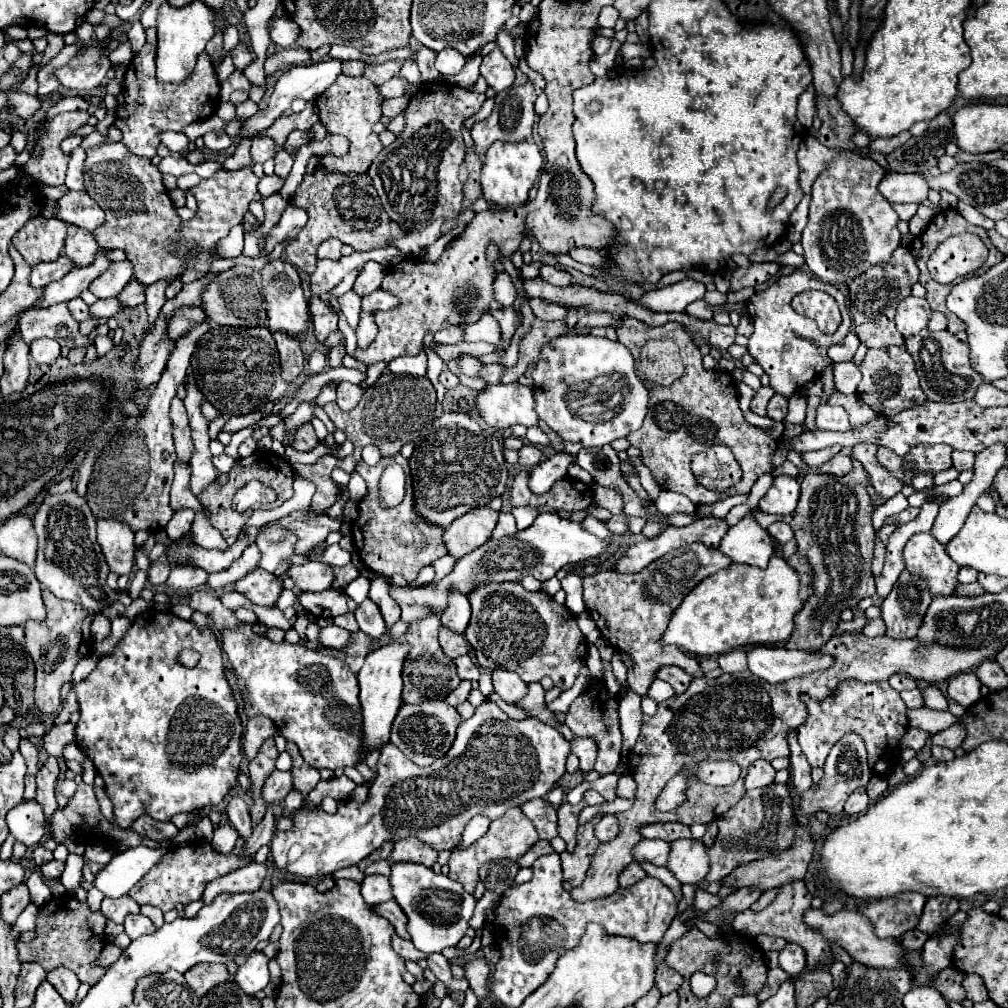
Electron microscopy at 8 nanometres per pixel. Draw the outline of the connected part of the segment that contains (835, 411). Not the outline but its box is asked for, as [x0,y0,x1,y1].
[817,406,849,430]

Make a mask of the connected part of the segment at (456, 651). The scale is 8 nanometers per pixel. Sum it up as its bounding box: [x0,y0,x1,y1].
[439,626,467,660]

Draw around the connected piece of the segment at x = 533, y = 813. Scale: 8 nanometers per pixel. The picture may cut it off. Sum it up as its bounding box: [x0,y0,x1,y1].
[521,798,557,840]

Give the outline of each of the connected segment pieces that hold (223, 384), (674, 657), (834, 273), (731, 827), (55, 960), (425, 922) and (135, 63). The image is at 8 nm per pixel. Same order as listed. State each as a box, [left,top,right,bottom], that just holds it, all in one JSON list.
[[191,326,289,416],[583,544,731,698],[801,150,901,284],[705,784,795,882],[17,894,105,986],[389,862,475,954],[113,28,219,158]]

